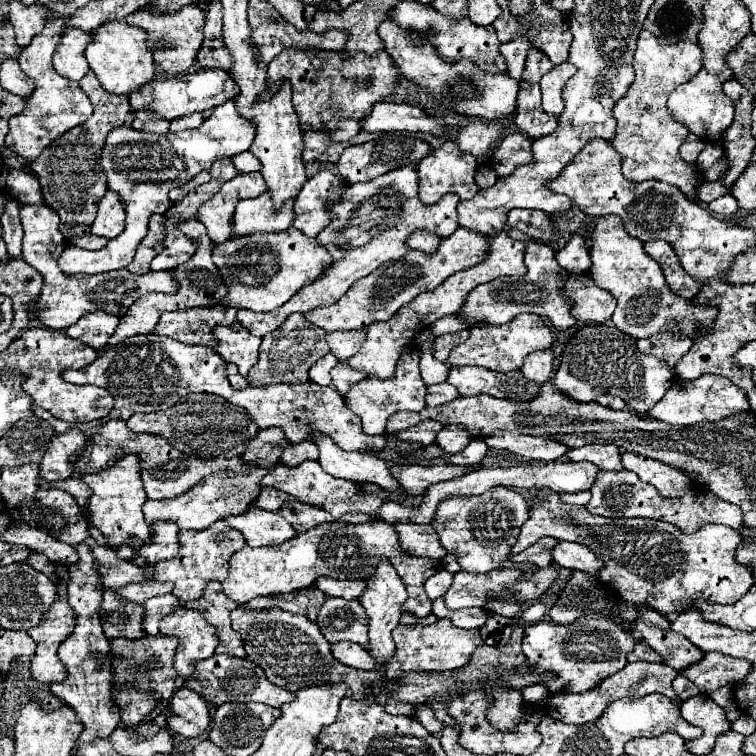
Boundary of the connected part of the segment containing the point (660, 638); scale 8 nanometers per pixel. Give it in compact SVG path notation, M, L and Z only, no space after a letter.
M644 608L644 612L640 612L640 620L636 620L632 632L636 640L646 642L656 652L660 652L664 656L664 662L678 672L704 658L704 652L700 652L700 648L688 644L684 636L672 632L666 616L652 608Z

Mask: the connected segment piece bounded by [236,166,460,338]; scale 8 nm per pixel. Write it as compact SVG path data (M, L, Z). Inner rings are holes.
M402 166L390 170L370 182L352 184L346 188L344 200L332 204L332 214L338 216L330 222L318 236L316 242L326 246L332 254L332 266L324 272L318 280L304 286L296 296L290 298L286 306L280 306L272 312L252 312L252 310L238 310L236 320L248 328L256 336L266 336L268 332L276 330L290 314L294 312L310 312L320 306L328 306L336 302L344 292L360 278L374 272L380 264L388 260L398 260L408 252L406 238L414 230L432 230L440 236L450 236L458 228L458 196L448 194L442 196L436 204L422 204L418 198L418 172L416 166ZM290 312L290 314L288 314Z

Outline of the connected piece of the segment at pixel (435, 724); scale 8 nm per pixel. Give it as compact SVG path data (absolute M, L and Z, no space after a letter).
M416 706L416 712L414 712L414 716L412 718L416 718L430 734L440 734L440 730L444 728L438 720L436 720L436 716L428 710L428 708L420 708L420 706Z

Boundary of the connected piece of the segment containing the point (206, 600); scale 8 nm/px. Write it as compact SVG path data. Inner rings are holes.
M208 582L204 596L200 600L192 600L186 606L196 608L202 612L208 624L216 628L216 636L220 640L220 648L228 648L228 656L246 658L242 642L238 642L238 634L230 628L230 612L236 608L232 606L230 598L224 598L220 582Z

